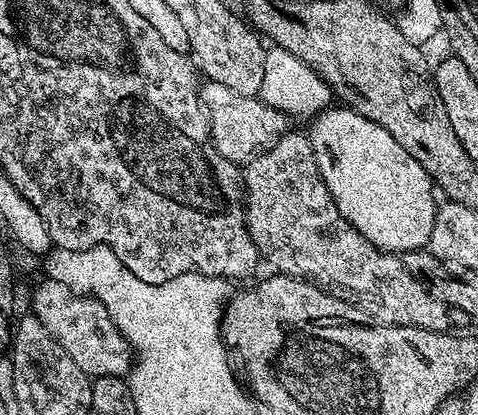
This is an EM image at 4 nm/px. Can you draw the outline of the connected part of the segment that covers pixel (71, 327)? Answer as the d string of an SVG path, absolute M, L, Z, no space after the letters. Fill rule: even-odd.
M46 278L34 290L34 306L32 313L38 317L40 324L48 328L48 332L72 356L72 361L80 372L91 379L112 376L121 378L130 372L132 351L128 340L116 328L114 321L108 316L104 304L89 296L76 296L64 284Z

